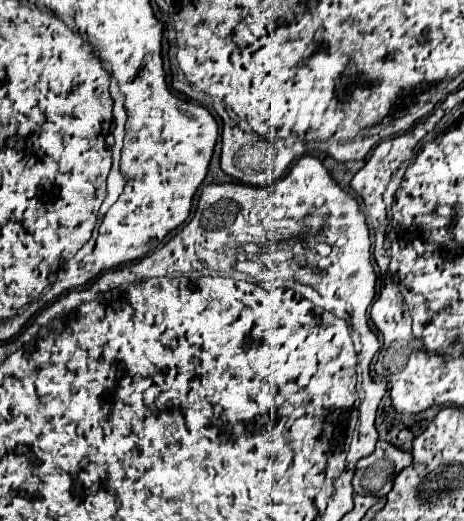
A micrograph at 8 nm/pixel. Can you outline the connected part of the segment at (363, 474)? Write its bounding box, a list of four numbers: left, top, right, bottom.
[353,442,411,496]

